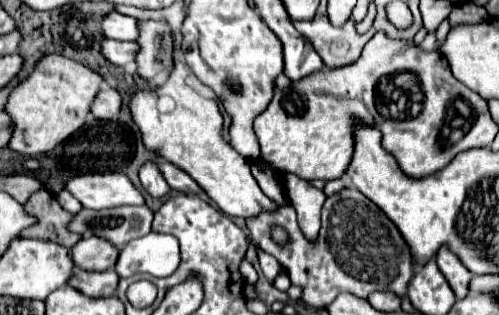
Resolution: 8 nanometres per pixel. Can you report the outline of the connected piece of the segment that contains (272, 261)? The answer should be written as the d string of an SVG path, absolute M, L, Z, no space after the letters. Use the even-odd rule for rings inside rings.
M257 249L257 256L263 274L270 284L273 284L273 280L277 277L281 270L279 262L273 256L265 253L261 249Z

